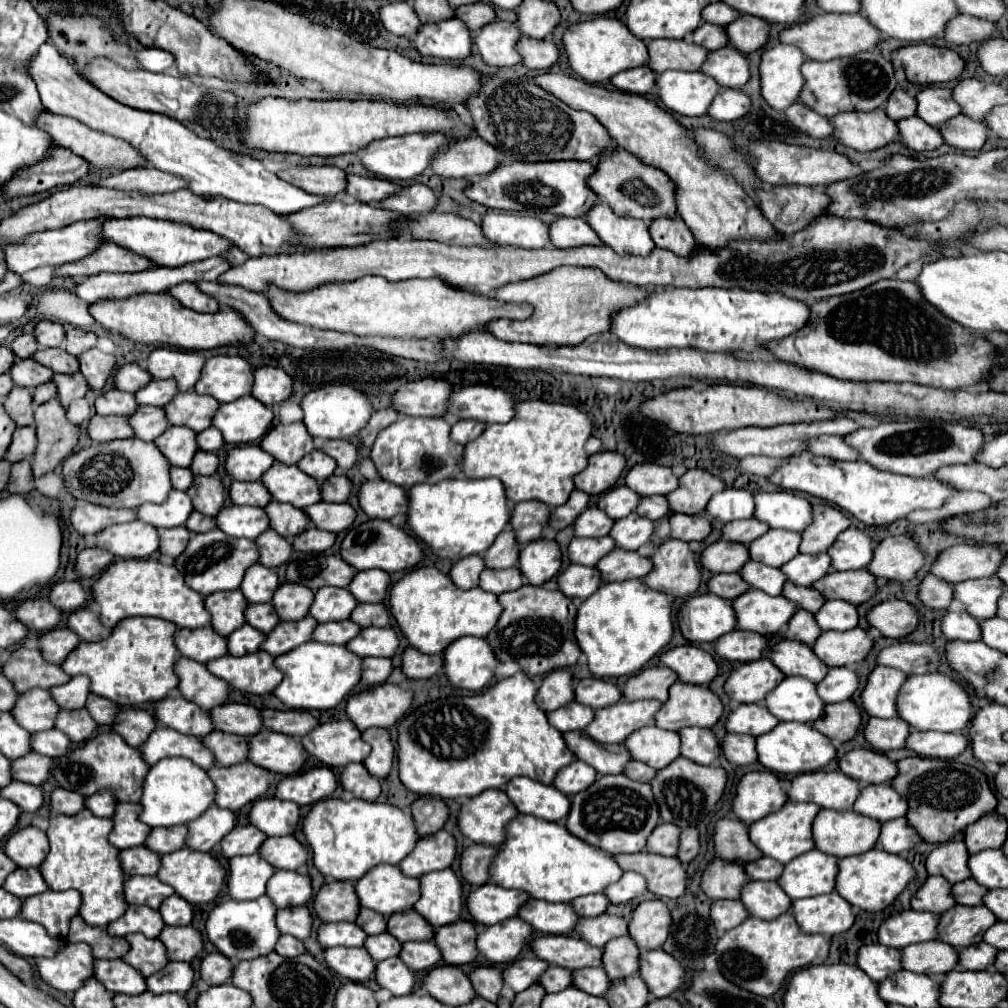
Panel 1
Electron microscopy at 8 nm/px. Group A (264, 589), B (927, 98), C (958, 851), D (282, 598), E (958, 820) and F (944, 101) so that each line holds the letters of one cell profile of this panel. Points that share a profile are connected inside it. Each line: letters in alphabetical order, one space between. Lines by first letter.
A
B F
C
D
E

